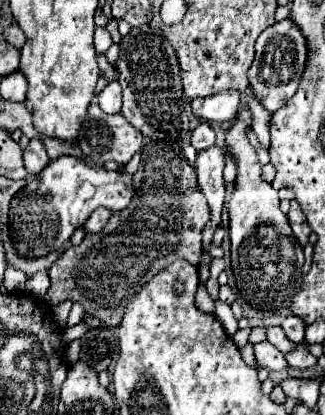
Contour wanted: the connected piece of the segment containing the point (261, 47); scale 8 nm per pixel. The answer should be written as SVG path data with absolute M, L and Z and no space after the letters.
M279 21L265 29L255 45L255 59L249 67L249 85L253 87L253 95L259 103L269 111L277 111L285 101L289 101L299 85L299 77L303 75L307 61L307 43L305 37L299 33L299 27L291 21Z

